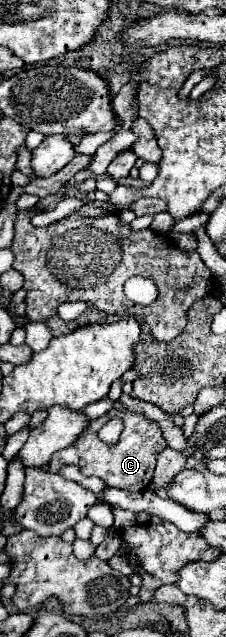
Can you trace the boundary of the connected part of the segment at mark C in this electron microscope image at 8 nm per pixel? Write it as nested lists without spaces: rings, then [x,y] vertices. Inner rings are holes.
[[[112,410],[96,420],[92,420],[92,424],[88,426],[88,430],[78,438],[78,442],[74,442],[72,446],[56,452],[50,460],[50,472],[58,474],[62,466],[78,466],[82,468],[84,476],[98,476],[102,478],[108,486],[112,488],[120,488],[120,490],[128,490],[128,492],[140,492],[144,490],[154,474],[156,468],[156,456],[166,448],[166,440],[164,434],[158,426],[158,422],[136,414],[136,412],[120,412],[120,410]],[[110,418],[120,418],[124,424],[124,430],[120,434],[120,440],[116,444],[106,444],[98,438],[98,430],[110,420]]]

